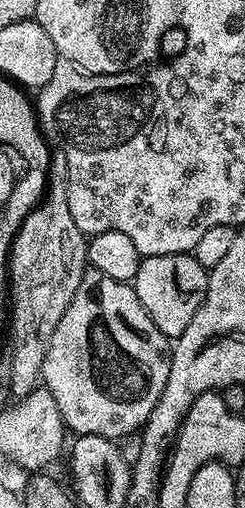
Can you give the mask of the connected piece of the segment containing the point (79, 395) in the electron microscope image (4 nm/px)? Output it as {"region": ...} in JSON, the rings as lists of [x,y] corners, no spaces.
{"region":[[[89,268],[67,312],[63,312],[63,320],[53,327],[44,356],[40,381],[44,389],[55,396],[55,404],[59,404],[61,419],[66,427],[77,436],[94,434],[121,440],[124,434],[136,435],[151,416],[167,384],[171,342],[163,336],[163,332],[159,332],[159,328],[155,328],[130,283],[111,280],[111,276],[103,276],[103,272]]]}

